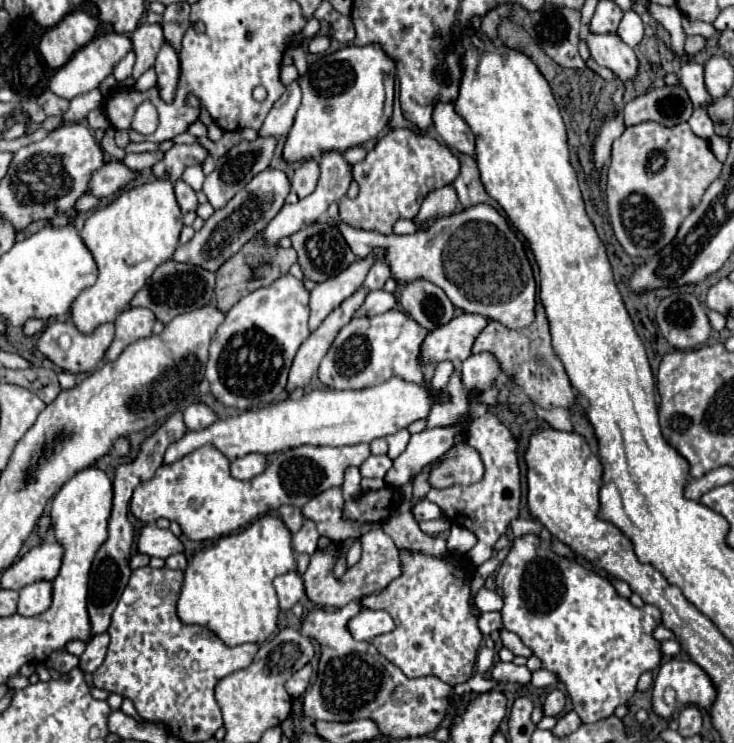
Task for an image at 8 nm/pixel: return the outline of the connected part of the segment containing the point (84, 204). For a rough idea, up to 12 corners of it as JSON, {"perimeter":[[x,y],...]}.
{"perimeter":[[85,194],[73,206],[77,214],[89,212],[99,204],[99,198]]}

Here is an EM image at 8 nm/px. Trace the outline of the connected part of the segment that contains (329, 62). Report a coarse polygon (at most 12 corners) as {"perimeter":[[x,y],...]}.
{"perimeter":[[349,46],[299,78],[285,162],[377,138],[381,46]]}

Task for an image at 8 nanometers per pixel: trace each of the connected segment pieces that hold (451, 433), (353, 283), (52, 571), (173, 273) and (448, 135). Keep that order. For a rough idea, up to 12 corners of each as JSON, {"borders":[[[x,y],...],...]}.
{"borders":[[[465,422],[413,434],[393,460],[385,482],[409,484],[451,448]],[[381,250],[309,292],[309,330],[361,288]],[[49,538],[1,576],[1,588],[55,580],[63,548]],[[163,262],[133,300],[169,324],[213,302],[215,274]],[[435,104],[437,136],[475,156],[475,136],[453,104]]]}

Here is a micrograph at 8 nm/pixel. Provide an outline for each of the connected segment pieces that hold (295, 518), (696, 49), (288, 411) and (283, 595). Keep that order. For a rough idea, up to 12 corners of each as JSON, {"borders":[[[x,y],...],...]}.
{"borders":[[[281,506],[279,514],[285,526],[295,534],[303,526],[299,508]],[[687,37],[685,52],[695,56],[705,48],[706,38]],[[401,378],[311,390],[187,432],[251,452],[373,442],[429,416],[441,390]],[[295,572],[275,578],[279,608],[291,610],[305,594]]]}

